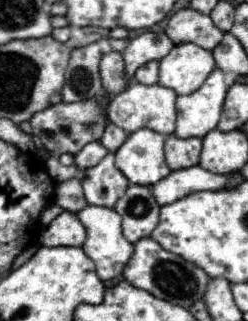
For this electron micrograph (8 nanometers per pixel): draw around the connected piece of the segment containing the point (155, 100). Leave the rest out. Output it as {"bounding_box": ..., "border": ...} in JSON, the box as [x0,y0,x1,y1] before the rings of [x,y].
{"bounding_box":[109,82,177,134],"border":[[[133,82],[125,92],[113,96],[111,104],[109,104],[109,120],[123,128],[125,132],[135,132],[139,128],[149,128],[149,130],[155,130],[159,134],[173,134],[175,130],[175,100],[177,100],[177,94],[169,88],[163,88],[159,84],[153,84],[153,86],[145,86],[145,84],[139,84],[139,82]]]}

